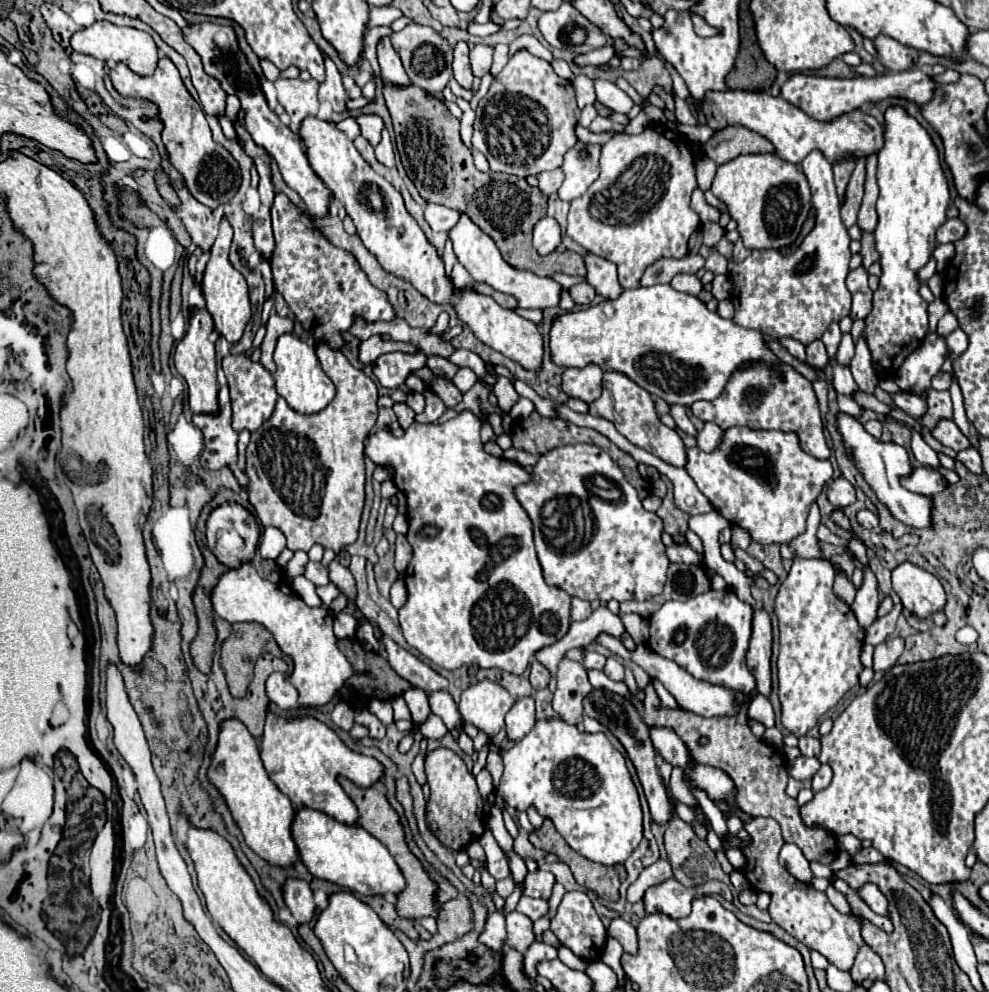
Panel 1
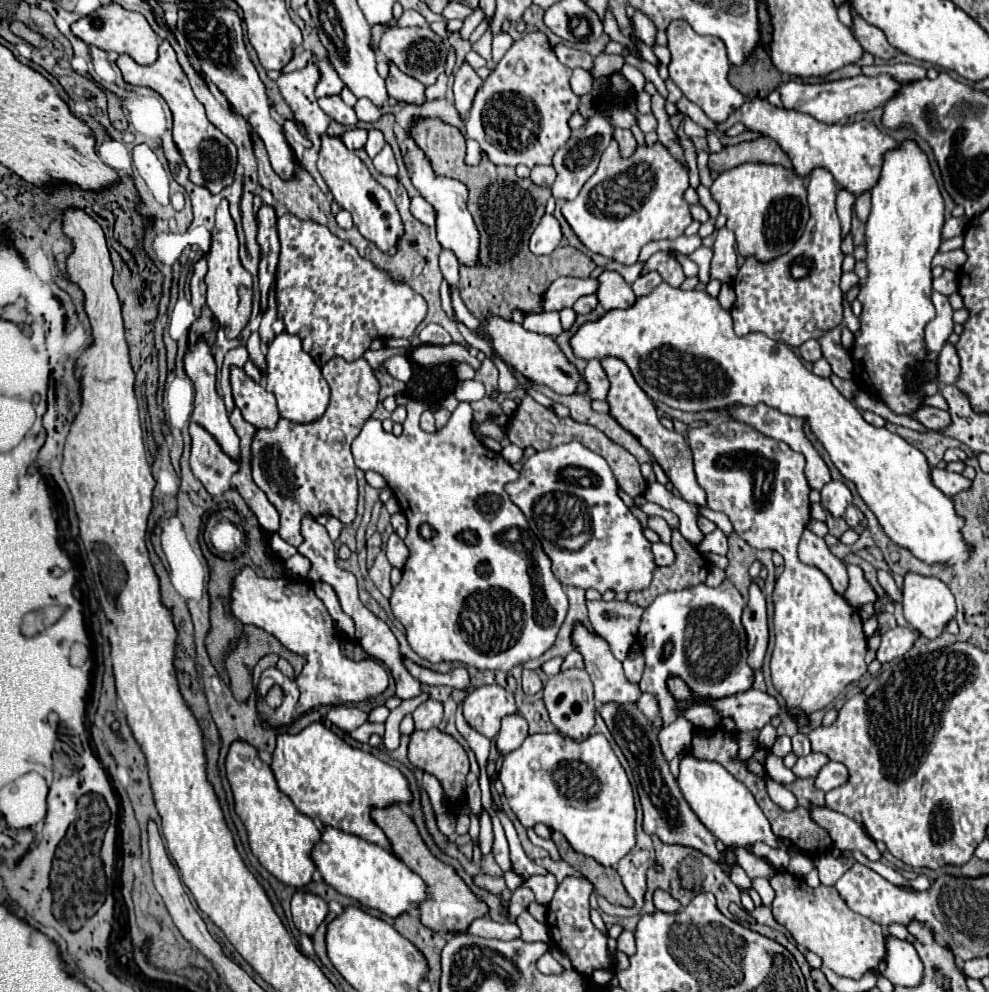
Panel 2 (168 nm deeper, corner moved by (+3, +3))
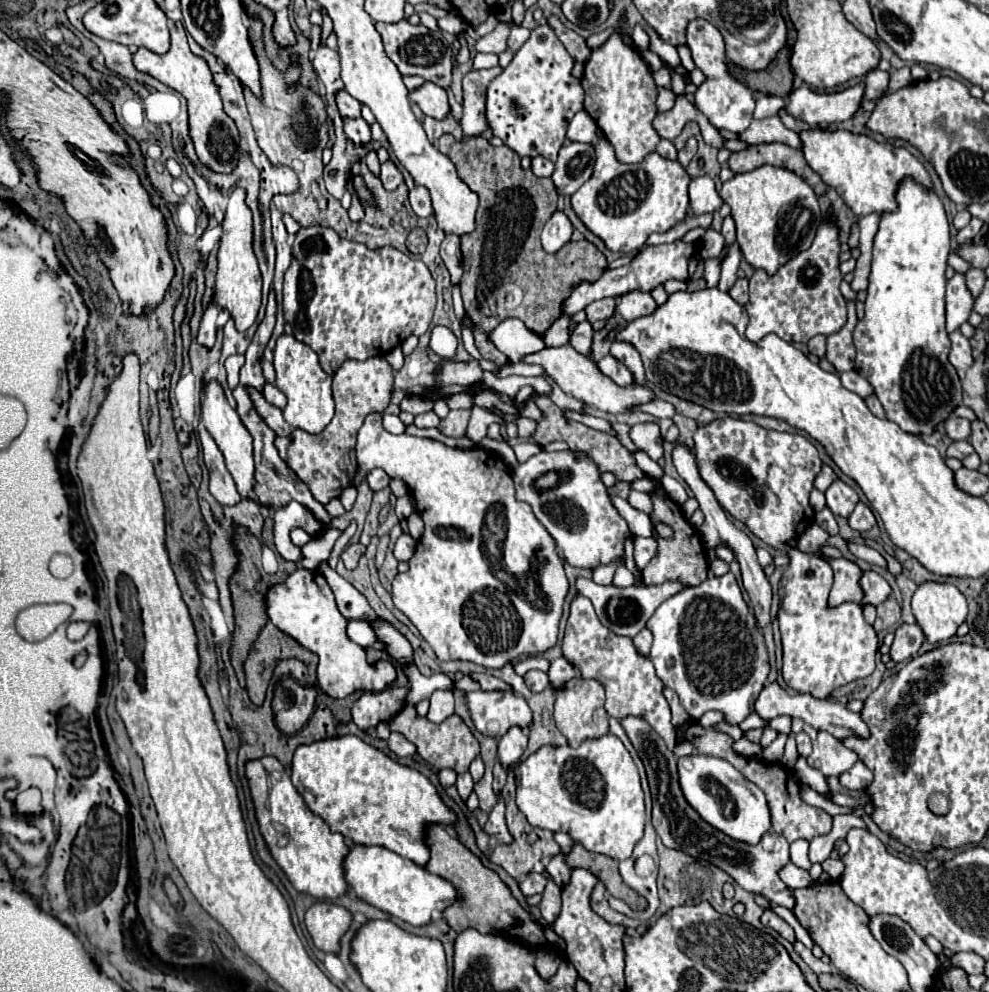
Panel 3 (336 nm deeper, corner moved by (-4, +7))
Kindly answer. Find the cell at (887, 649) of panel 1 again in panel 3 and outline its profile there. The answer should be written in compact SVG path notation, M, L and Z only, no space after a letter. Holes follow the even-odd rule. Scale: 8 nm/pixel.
M903 623L895 629L895 639L893 639L889 655L895 663L899 663L899 661L915 655L919 651L919 647L923 645L923 641L925 641L925 635L919 625Z

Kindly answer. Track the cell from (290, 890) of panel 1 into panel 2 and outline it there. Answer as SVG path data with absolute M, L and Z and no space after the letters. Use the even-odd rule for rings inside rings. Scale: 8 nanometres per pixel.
M302 891L294 893L292 919L300 933L312 937L320 927L320 923L326 919L326 915L328 915L328 905L324 899L312 893L302 893Z

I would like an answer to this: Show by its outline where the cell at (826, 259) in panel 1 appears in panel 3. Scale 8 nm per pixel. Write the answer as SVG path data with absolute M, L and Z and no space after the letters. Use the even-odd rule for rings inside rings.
M829 207L825 221L817 229L815 241L807 251L797 253L771 277L763 269L755 269L749 279L749 303L745 305L749 313L747 339L759 341L765 335L775 333L789 343L807 343L815 335L837 333L847 321L847 303L839 291L843 281L839 253L839 227L833 207Z

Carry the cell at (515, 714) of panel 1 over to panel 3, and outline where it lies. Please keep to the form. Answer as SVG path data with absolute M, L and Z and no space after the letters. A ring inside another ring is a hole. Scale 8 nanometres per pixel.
M511 727L499 741L499 761L503 763L503 767L511 767L521 759L525 749L527 749L525 729Z

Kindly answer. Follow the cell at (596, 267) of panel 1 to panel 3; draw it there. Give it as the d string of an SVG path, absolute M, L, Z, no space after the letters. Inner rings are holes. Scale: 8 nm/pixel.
M643 291L625 293L623 297L617 299L615 317L617 319L623 319L623 321L633 321L637 317L643 317L643 315L653 313L655 307L657 307L657 303L653 301L651 293L643 293Z

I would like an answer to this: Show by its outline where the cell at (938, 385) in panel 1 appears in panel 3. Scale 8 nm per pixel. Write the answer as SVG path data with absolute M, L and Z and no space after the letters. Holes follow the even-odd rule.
M953 331L949 335L951 339L951 353L949 353L949 361L951 365L957 369L959 379L965 377L965 371L973 365L973 357L971 357L971 347L969 347L969 339L961 335L961 331Z

